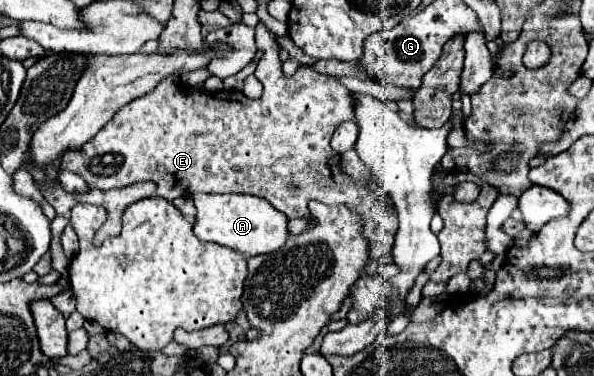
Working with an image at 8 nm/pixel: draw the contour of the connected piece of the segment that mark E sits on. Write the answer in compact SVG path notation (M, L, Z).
M258 23L256 25L256 45L258 49L264 49L264 55L262 59L258 61L258 67L256 67L256 77L260 79L264 91L260 95L260 99L248 99L244 93L240 91L194 91L194 87L188 87L188 85L182 85L180 79L176 75L170 75L166 79L162 79L158 83L156 89L152 89L150 93L130 101L128 105L124 105L122 109L116 111L116 115L112 117L112 121L108 121L104 125L104 129L100 129L88 143L84 143L80 149L68 149L64 155L62 155L62 167L80 175L90 187L100 187L102 191L108 191L108 189L116 189L116 187L128 187L128 185L134 185L134 183L140 183L140 181L154 181L158 185L156 189L156 195L166 199L166 201L174 201L176 197L182 195L192 195L193 193L248 193L248 195L256 195L256 197L262 197L266 201L270 201L274 207L278 207L278 211L282 211L288 219L308 219L312 223L316 223L316 219L312 217L312 213L308 211L308 201L310 199L318 199L320 203L326 203L326 205L346 205L348 209L352 209L362 221L364 221L364 227L362 227L362 235L364 239L368 241L370 245L370 251L368 251L368 257L380 265L388 263L392 259L392 249L394 249L394 235L398 231L398 217L396 217L396 209L394 205L388 205L386 203L386 197L388 193L384 193L384 187L380 187L378 183L374 183L372 187L366 187L362 181L356 181L354 177L345 174L342 171L340 164L340 155L336 153L332 147L330 147L330 133L332 129L336 129L336 125L340 125L340 121L346 121L346 119L352 119L352 105L348 105L348 89L336 81L334 77L330 75L322 75L322 73L316 73L314 69L298 69L292 77L286 77L282 73L282 61L278 57L278 43L276 43L276 37L262 25Z

